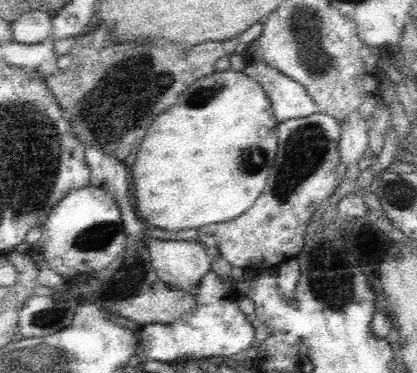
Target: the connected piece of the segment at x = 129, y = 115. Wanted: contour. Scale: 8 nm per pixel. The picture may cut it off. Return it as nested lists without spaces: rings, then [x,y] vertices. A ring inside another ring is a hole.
[[[97,24],[78,35],[69,53],[72,66],[68,70],[58,68],[46,79],[64,111],[71,134],[120,161],[136,152],[151,120],[171,110],[189,86],[212,74],[216,62],[225,55],[219,41],[204,42],[189,49],[173,46],[173,42],[133,44],[113,41],[105,25]],[[127,100],[135,104],[127,106]]]

